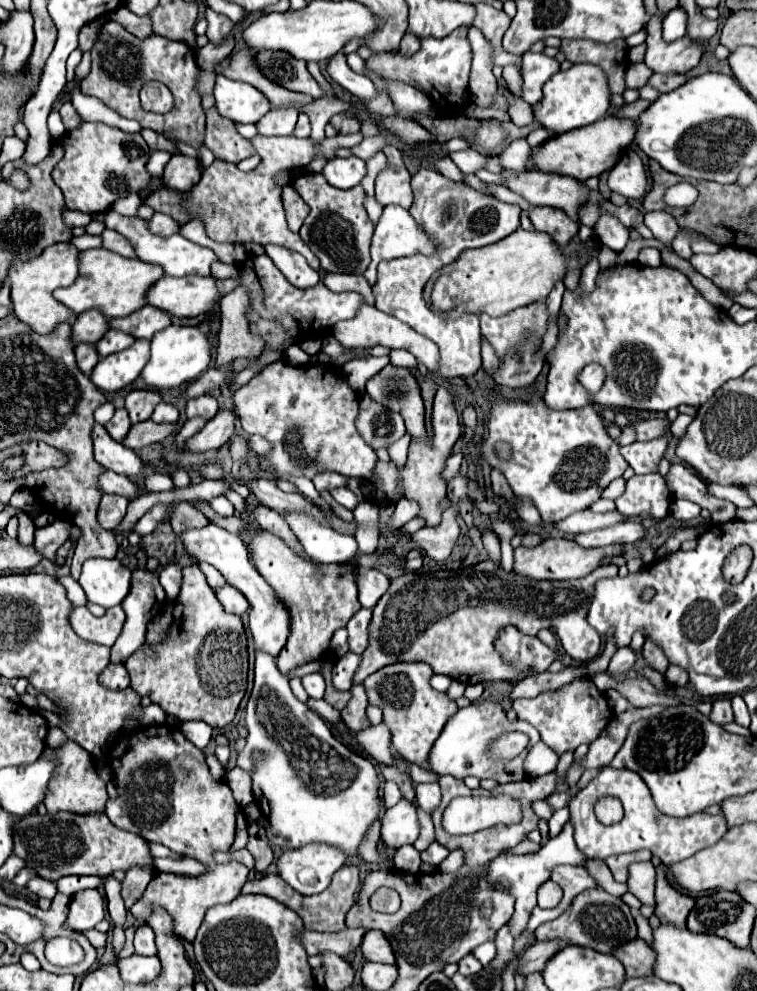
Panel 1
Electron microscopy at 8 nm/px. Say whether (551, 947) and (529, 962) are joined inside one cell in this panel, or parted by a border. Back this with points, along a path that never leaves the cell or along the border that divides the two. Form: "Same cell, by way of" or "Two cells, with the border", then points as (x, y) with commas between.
Same cell, by way of (537, 963)

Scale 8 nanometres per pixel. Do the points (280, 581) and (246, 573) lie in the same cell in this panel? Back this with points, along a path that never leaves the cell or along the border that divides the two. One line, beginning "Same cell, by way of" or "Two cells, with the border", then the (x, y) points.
Two cells, with the border (247, 545), (251, 561), (253, 561), (256, 570), (276, 591), (278, 598), (284, 604), (287, 604), (290, 611), (290, 635), (286, 645), (277, 657)

